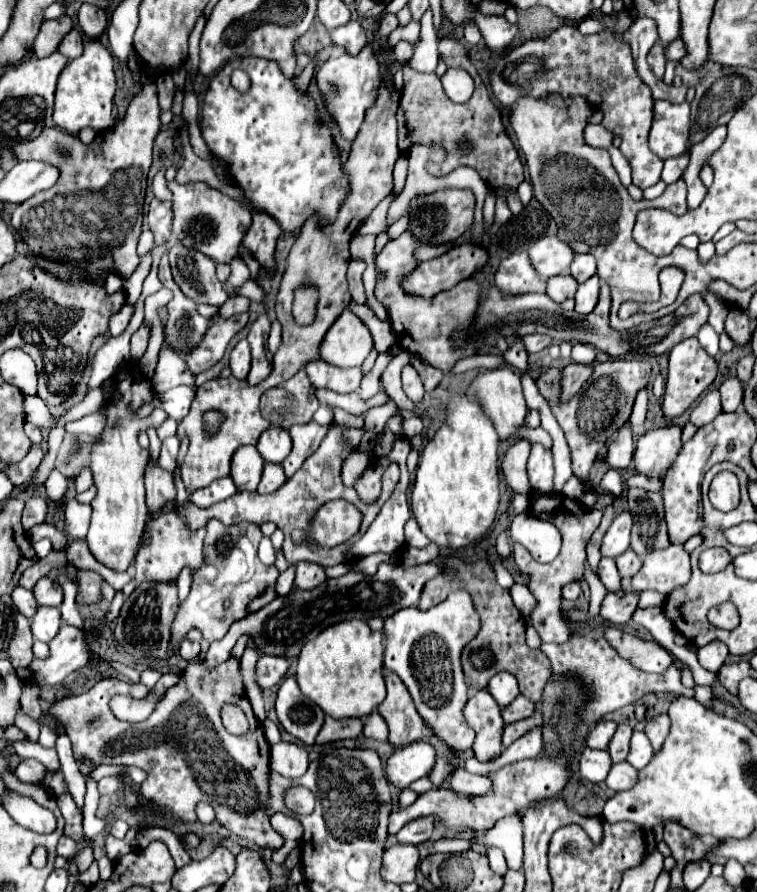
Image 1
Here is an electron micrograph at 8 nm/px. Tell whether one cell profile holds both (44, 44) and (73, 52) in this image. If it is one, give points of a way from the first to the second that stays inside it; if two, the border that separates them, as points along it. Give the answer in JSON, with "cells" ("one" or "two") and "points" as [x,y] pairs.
{"cells":"two","points":[[57,51],[64,36],[75,25]]}

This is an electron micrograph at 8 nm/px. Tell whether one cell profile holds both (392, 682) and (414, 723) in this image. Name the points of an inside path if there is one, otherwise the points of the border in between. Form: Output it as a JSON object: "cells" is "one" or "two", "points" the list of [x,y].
{"cells":"one","points":[[405,701]]}

